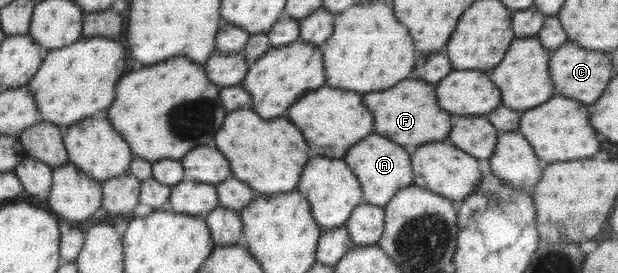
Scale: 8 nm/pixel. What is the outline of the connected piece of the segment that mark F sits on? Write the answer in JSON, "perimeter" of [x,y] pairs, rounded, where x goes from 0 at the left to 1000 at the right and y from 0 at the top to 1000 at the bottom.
{"perimeter":[[[647,297],[628,333],[589,348],[589,385],[605,421],[605,480],[618,502],[631,502],[638,524],[650,531],[660,560],[670,560],[676,524],[718,520],[731,473],[731,421],[715,407],[706,377],[702,319],[686,297]]]}

